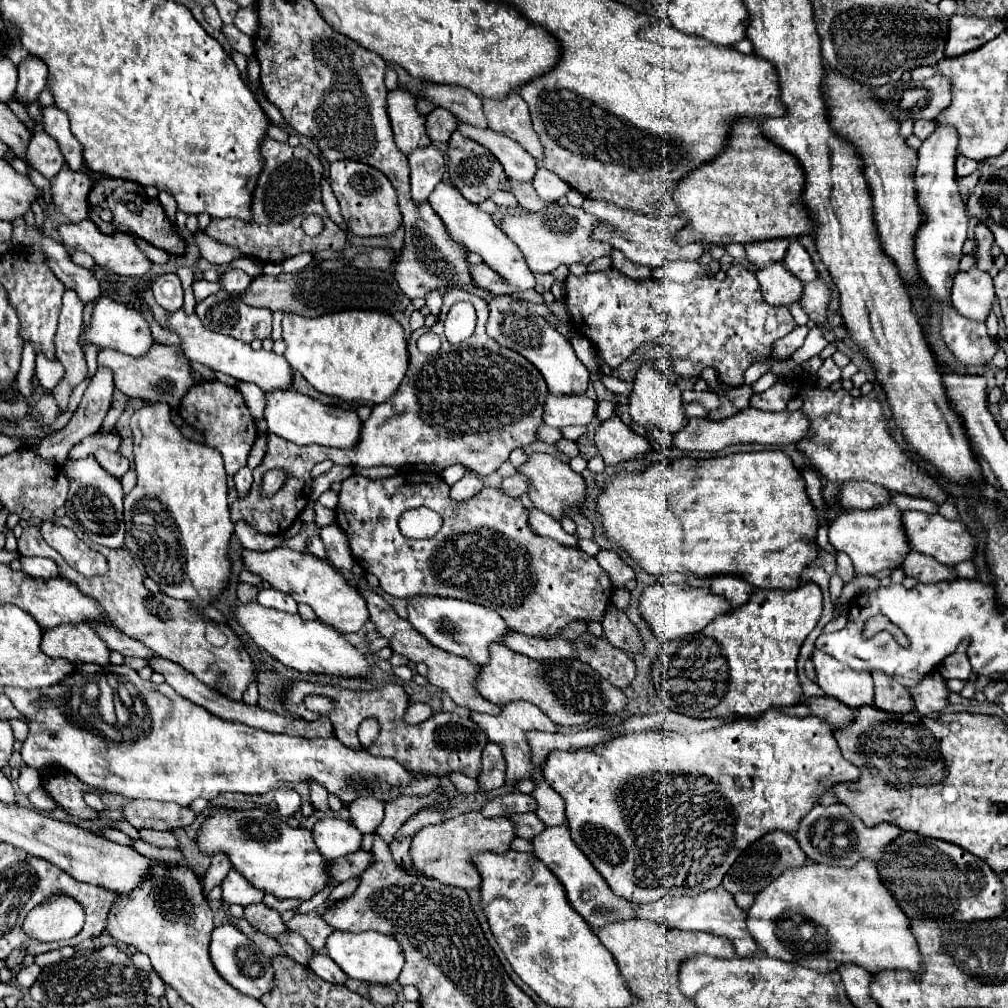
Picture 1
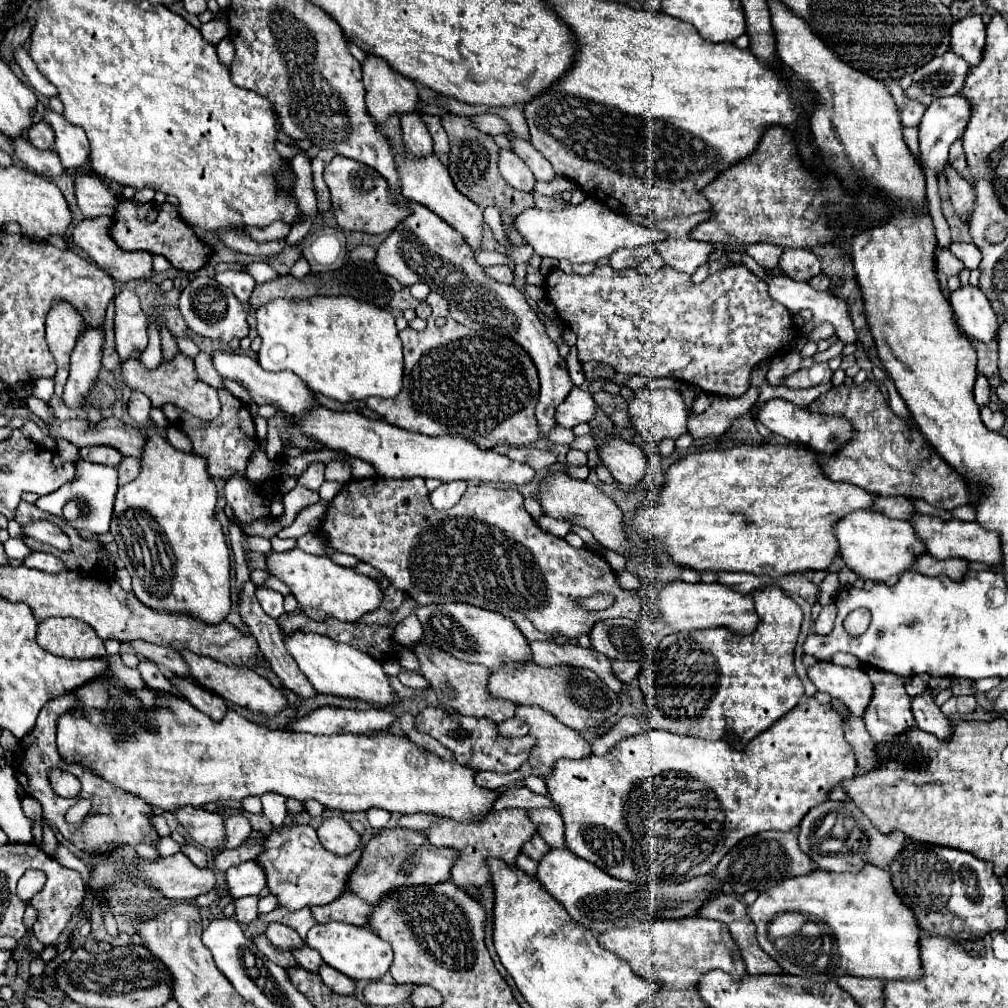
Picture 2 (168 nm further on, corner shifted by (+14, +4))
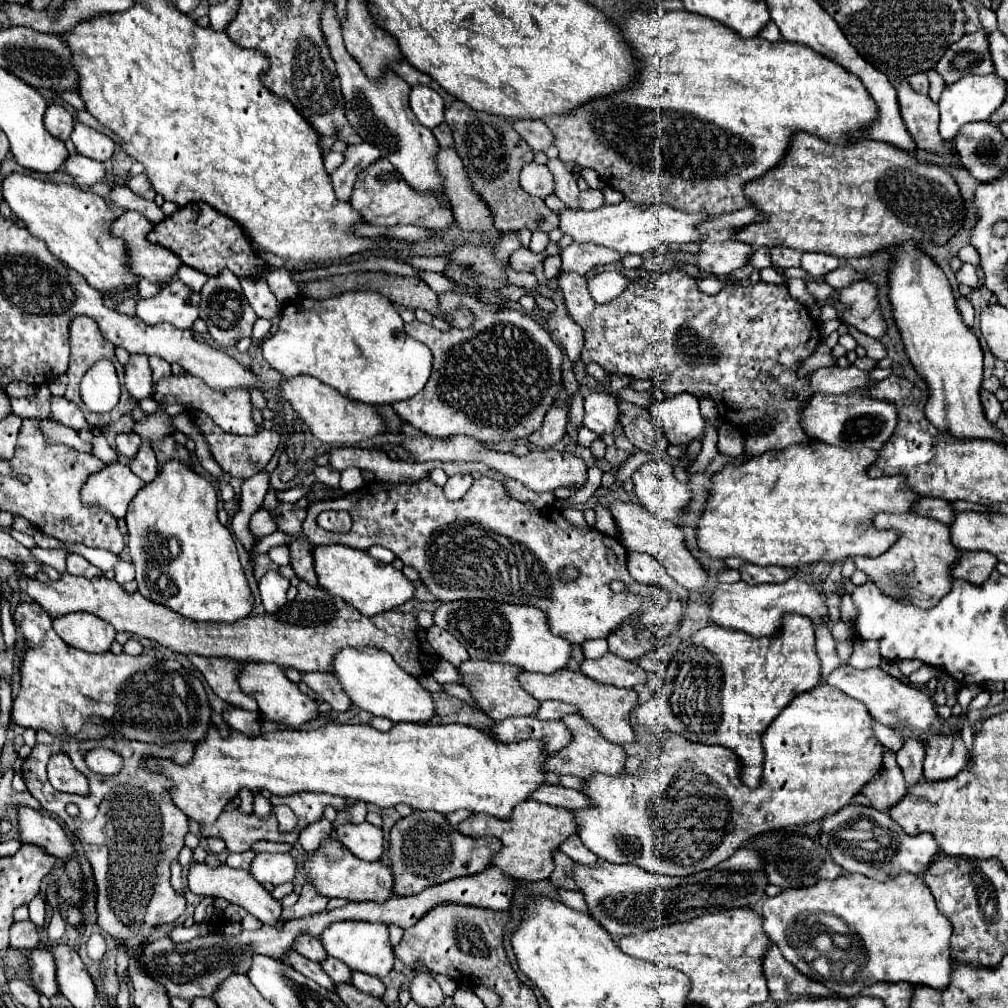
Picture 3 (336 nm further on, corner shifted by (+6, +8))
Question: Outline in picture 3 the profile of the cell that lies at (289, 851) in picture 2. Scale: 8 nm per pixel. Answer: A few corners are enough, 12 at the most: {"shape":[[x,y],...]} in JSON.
{"shape":[[328,837],[302,871],[324,897],[386,901],[392,873]]}

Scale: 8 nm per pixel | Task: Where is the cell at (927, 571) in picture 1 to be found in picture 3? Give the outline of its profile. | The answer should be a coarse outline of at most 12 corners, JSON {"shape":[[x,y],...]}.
{"shape":[[986,551],[962,553],[952,577],[982,585],[998,559]]}

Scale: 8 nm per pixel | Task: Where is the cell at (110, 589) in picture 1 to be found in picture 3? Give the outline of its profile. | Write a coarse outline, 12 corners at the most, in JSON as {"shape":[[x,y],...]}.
{"shape":[[248,663],[238,685],[266,719],[300,727],[316,703],[278,665]]}

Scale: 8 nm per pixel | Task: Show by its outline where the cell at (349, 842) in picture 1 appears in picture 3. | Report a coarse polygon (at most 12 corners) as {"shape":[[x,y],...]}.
{"shape":[[370,823],[336,827],[336,837],[356,857],[378,861],[382,829]]}

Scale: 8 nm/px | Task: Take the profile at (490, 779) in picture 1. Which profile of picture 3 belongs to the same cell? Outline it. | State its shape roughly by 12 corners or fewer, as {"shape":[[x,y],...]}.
{"shape":[[542,701],[536,719],[558,719],[574,713],[570,705],[558,701]]}

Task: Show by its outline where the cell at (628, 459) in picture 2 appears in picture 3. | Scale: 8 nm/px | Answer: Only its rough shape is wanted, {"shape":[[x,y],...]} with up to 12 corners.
{"shape":[[654,459],[632,473],[650,513],[676,525],[692,491]]}

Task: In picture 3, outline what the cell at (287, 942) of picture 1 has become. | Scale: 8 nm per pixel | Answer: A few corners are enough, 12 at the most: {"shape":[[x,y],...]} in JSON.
{"shape":[[336,957],[320,963],[334,983],[348,983],[352,969]]}

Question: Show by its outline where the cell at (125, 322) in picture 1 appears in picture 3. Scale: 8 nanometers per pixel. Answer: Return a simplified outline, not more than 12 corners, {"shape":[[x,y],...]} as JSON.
{"shape":[[172,279],[156,297],[138,299],[146,325],[192,329],[198,293]]}

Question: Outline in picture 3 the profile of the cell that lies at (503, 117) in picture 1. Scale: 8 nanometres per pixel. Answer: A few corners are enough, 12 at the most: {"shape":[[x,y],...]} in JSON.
{"shape":[[558,159],[546,167],[554,175],[554,193],[566,207],[578,207],[578,185]]}

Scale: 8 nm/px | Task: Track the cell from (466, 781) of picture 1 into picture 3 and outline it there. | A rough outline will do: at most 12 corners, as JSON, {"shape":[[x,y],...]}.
{"shape":[[576,713],[560,719],[570,745],[544,761],[546,773],[620,775],[624,747]]}

